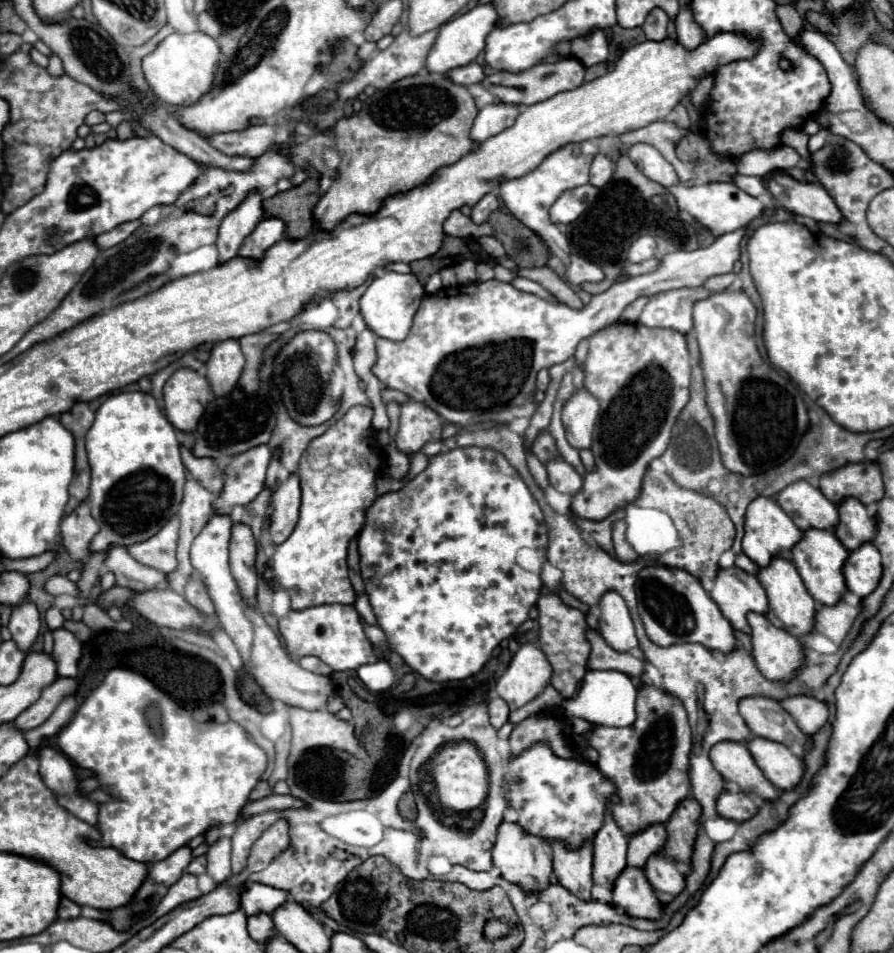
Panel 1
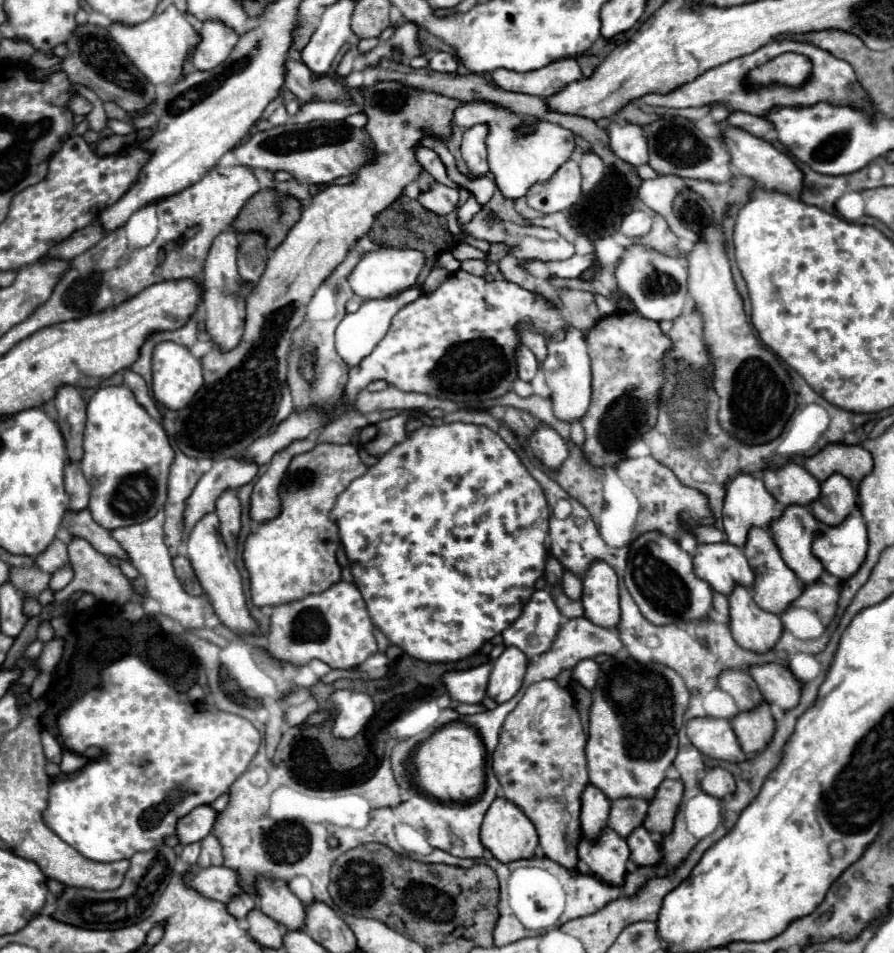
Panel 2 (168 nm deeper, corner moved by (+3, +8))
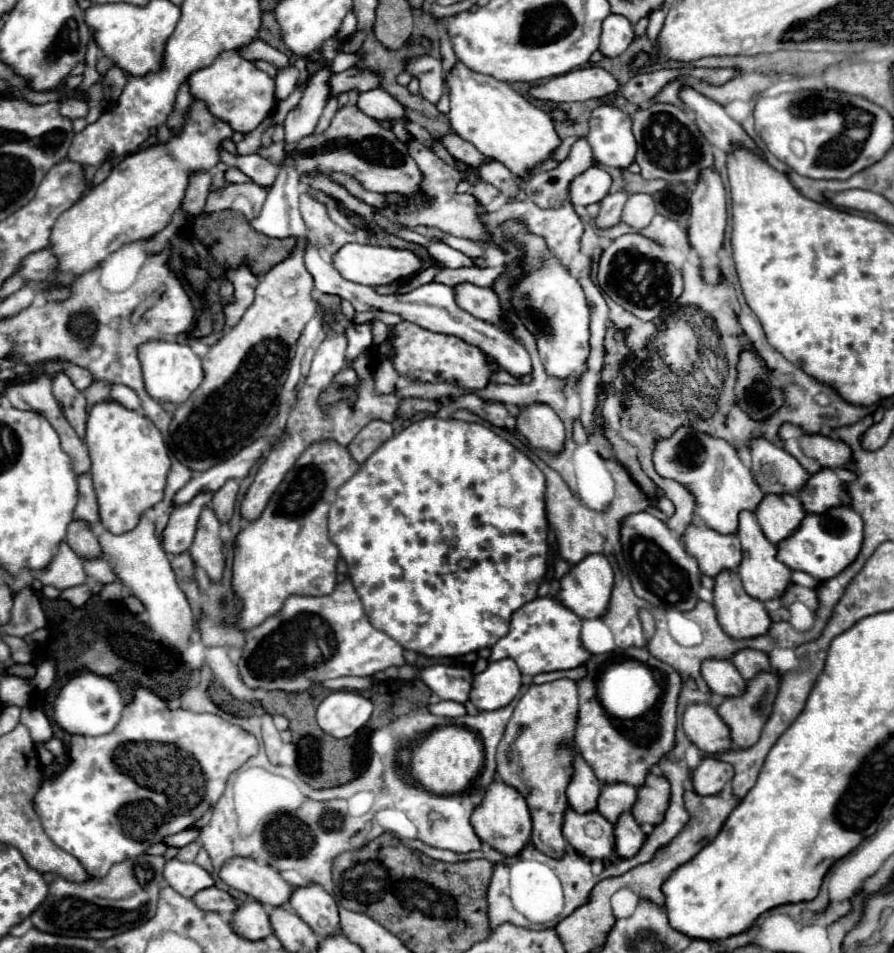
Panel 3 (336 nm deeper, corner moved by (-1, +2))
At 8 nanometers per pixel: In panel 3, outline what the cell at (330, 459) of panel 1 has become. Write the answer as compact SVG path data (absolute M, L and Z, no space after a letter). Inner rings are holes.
M332 441L308 447L288 471L264 513L238 533L232 583L244 605L238 619L244 631L276 615L290 595L322 597L334 591L340 553L328 535L328 511L336 499L338 487L354 477L356 471L358 463L346 447L332 447Z

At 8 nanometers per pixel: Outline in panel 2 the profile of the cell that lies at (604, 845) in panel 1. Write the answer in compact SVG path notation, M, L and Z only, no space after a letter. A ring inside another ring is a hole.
M592 783L586 785L586 789L582 791L582 813L580 813L580 821L582 821L582 831L588 837L596 837L600 835L600 829L604 829L604 819L608 817L610 811L610 799Z

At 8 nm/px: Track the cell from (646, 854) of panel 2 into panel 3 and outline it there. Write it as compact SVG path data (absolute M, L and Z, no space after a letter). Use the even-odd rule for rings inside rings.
M624 813L620 817L620 821L614 825L614 833L616 833L616 855L624 859L638 855L646 841L646 833L640 829L640 825L634 821L630 813Z

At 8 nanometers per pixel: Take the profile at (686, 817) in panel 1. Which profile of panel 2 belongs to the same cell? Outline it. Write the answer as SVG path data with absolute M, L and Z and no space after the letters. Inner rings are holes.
M664 779L648 803L648 813L646 813L646 819L642 825L648 831L656 831L662 835L670 833L672 823L674 823L674 813L680 805L682 793L684 793L682 781Z

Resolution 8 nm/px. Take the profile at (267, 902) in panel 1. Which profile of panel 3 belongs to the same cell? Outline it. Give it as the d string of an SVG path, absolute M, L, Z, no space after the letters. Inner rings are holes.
M170 859L166 863L164 875L166 883L184 897L194 897L198 891L214 887L212 875L196 863L182 863L178 859Z

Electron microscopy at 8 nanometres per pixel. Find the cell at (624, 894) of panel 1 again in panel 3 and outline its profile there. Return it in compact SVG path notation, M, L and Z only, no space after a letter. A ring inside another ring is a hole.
M568 809L562 833L578 855L590 861L598 859L602 863L610 863L614 859L614 825L606 823L598 811L578 815L576 811Z

